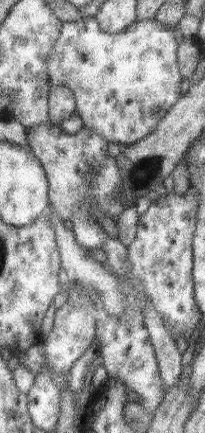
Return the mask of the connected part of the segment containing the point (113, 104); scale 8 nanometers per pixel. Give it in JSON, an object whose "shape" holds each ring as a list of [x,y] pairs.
{"shape":[[[83,17],[65,23],[62,37],[53,53],[50,71],[52,83],[67,83],[78,96],[78,113],[85,119],[86,126],[112,142],[133,145],[154,134],[170,110],[183,99],[183,78],[180,48],[185,34],[178,26],[167,28],[157,19],[140,19],[125,32],[107,32],[98,17]]]}

